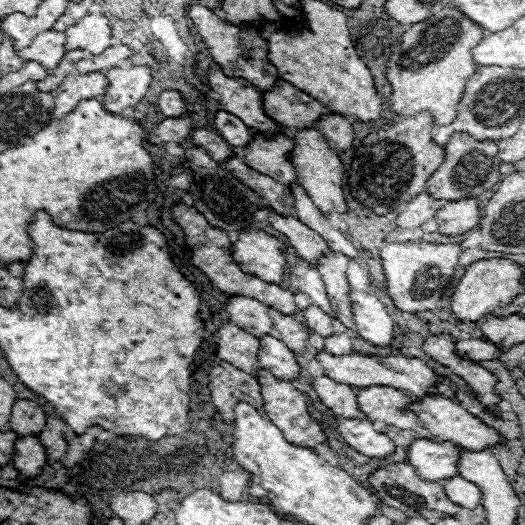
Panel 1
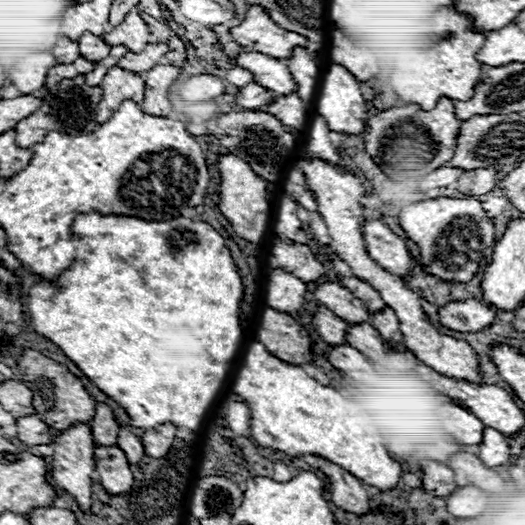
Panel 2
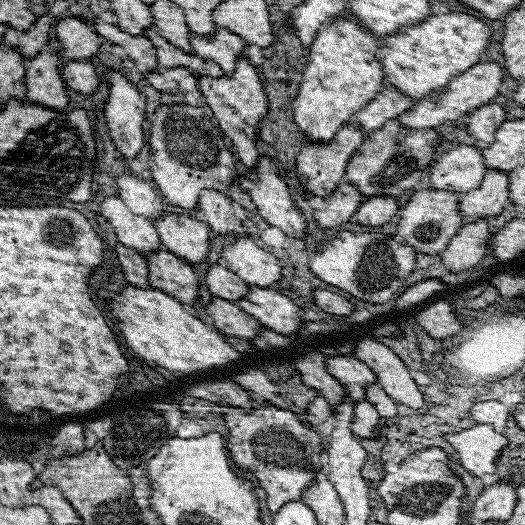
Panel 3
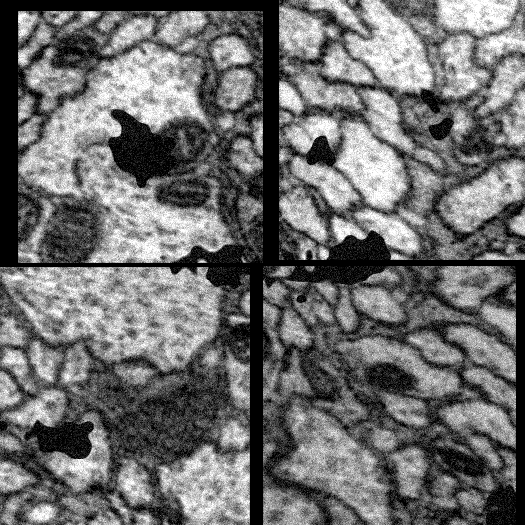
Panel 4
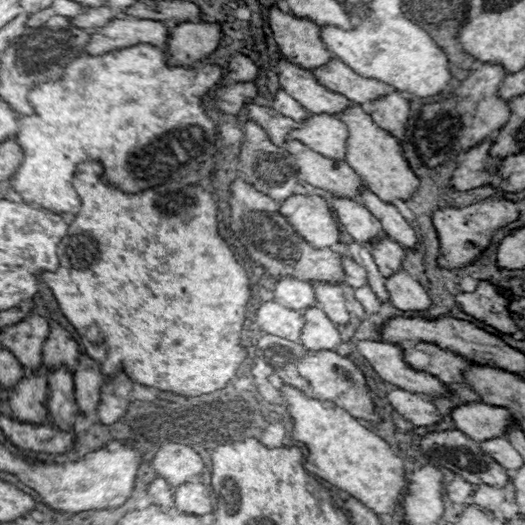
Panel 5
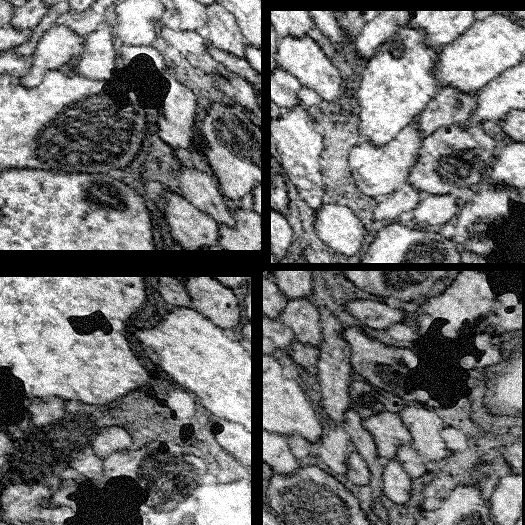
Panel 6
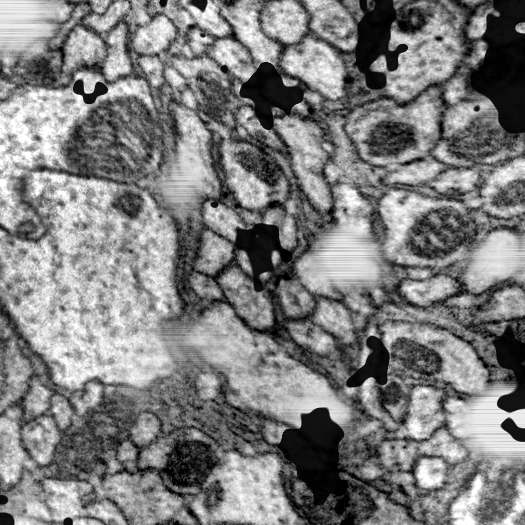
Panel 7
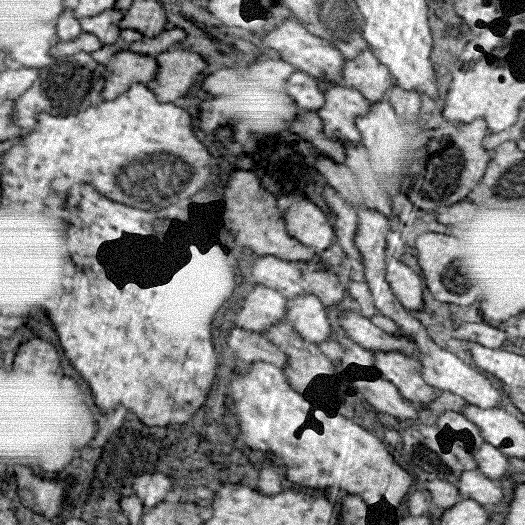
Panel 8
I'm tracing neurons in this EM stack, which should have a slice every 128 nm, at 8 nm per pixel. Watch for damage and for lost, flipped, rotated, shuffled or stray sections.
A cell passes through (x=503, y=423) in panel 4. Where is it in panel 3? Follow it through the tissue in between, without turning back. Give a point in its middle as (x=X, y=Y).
(x=355, y=374)

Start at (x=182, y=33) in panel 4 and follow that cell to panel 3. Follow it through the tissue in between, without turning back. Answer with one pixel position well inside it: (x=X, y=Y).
(x=43, y=79)

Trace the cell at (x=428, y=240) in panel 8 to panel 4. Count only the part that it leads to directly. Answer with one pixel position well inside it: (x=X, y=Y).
(x=466, y=208)

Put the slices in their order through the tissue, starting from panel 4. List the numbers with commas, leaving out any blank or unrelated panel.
4, 5, 1, 8, 2, 7, 6, 3

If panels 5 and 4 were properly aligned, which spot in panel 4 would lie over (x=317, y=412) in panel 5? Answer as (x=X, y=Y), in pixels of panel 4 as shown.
(x=277, y=401)

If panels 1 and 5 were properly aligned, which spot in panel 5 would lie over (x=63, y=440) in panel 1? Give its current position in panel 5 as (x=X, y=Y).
(x=90, y=396)

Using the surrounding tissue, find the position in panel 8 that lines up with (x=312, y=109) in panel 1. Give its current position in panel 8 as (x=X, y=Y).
(x=395, y=96)

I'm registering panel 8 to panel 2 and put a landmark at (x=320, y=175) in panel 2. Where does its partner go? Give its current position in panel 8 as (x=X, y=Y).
(x=348, y=187)

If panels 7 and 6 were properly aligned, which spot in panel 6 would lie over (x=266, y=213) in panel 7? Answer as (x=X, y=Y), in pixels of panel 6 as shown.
(x=278, y=237)

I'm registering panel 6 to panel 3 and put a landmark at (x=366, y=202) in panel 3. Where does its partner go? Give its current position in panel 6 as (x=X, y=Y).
(x=407, y=207)

